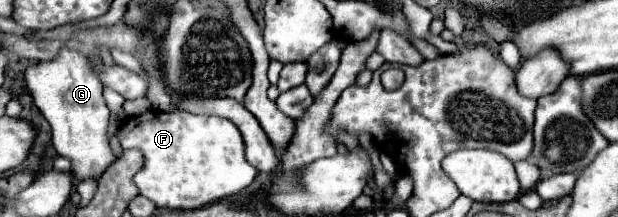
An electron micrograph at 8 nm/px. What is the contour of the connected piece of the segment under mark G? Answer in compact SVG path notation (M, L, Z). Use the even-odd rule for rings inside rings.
M62 47L52 61L40 61L28 65L24 71L26 91L34 99L34 105L46 117L52 127L52 143L58 155L72 159L72 173L78 181L98 177L114 163L112 149L108 145L106 127L110 109L102 97L102 83L92 73L88 57L70 47Z

